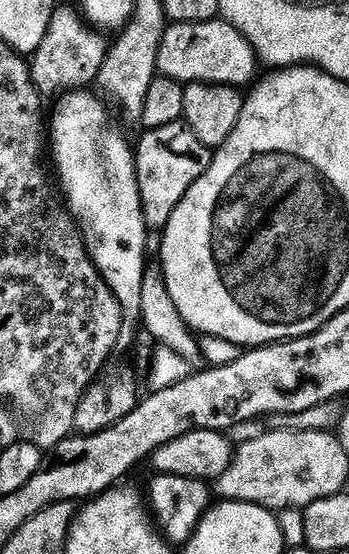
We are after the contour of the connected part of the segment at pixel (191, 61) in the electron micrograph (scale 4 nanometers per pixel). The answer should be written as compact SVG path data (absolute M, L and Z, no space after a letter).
M217 19L202 23L178 21L169 24L158 47L156 67L159 76L179 83L201 81L203 85L245 87L257 80L256 65L258 58L247 39L227 21Z

